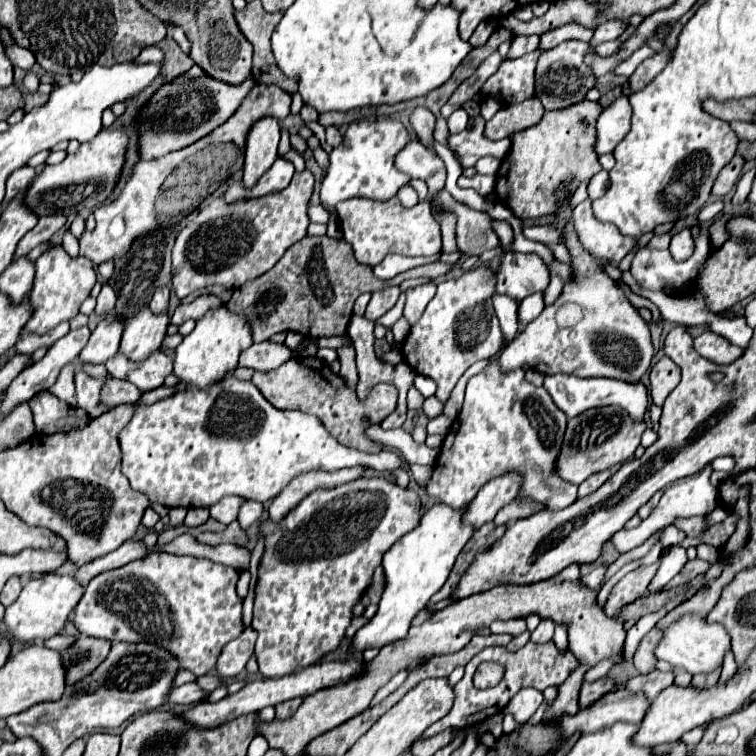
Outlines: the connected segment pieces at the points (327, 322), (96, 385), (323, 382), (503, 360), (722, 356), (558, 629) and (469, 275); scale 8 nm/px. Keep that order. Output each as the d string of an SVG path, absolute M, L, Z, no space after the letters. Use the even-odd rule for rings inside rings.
M304 237L300 243L292 245L284 257L264 273L260 279L234 289L226 307L230 311L246 311L256 343L266 341L274 333L296 331L310 337L332 337L346 335L352 307L358 295L374 293L386 285L400 285L410 277L430 277L438 279L452 271L450 263L430 263L406 273L400 273L392 281L380 281L374 277L370 267L356 263L352 249L344 241L334 241L330 237Z
M76 371L76 399L78 399L78 407L84 409L92 419L100 417L106 407L100 405L100 389L102 389L104 381L102 379L94 379L84 371Z
M300 357L286 361L274 371L262 373L256 371L252 377L252 383L260 389L260 393L276 407L276 409L298 409L310 415L316 415L324 427L342 443L344 447L366 451L366 453L378 453L382 451L382 445L368 439L364 431L364 421L372 425L380 425L392 409L396 409L398 391L396 387L388 383L378 383L364 401L356 397L356 391L350 389L344 379L336 373L332 373L330 365L318 357Z
M564 181L564 187L558 189L556 199L560 205L552 211L556 217L552 225L564 235L564 245L570 253L572 279L564 285L560 297L508 343L500 355L500 365L504 371L514 371L522 365L528 365L530 369L544 375L562 372L576 377L608 377L626 383L638 383L652 365L654 353L650 327L644 323L644 319L640 319L624 291L606 275L606 261L594 257L580 243L572 223L572 195L568 181ZM568 311L574 311L570 313L574 317L566 317Z
M704 331L702 335L698 335L694 339L694 349L702 357L706 357L706 359L710 359L714 363L720 363L720 365L730 365L730 363L734 363L736 359L742 357L740 347L732 345L728 339L720 337L720 335L712 333L712 331Z
M555 625L553 641L560 651L568 648L567 627L565 625Z
M484 265L462 273L458 279L440 281L436 297L402 341L404 361L416 373L438 383L438 399L442 403L448 401L456 381L472 363L490 359L504 349L504 335L492 307L494 293L496 271Z

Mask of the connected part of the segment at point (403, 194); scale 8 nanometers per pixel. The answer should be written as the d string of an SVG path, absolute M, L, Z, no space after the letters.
M406 185L406 187L402 187L400 191L398 191L398 199L406 205L406 207L414 207L414 205L418 205L418 193L410 187L410 185Z

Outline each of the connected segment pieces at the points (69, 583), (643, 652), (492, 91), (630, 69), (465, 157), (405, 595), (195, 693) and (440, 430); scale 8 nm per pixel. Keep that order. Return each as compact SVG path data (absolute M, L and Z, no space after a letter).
M46 573L32 581L28 581L20 593L20 597L6 609L4 623L8 631L22 643L42 643L54 635L60 633L64 623L68 621L68 615L74 611L82 597L84 589L72 575L56 575Z
M652 629L642 637L638 651L632 657L632 663L638 669L638 673L650 673L654 669L656 657L652 657L652 649L656 647L658 641L660 641L660 629Z
M532 51L514 61L502 61L500 69L484 83L484 95L500 95L502 103L520 103L532 97L534 67L540 51Z
M642 45L642 47L636 49L630 57L622 59L622 63L616 67L616 73L622 75L622 77L630 77L630 75L634 73L634 69L636 69L644 59L648 59L648 57L652 57L652 55L654 55L654 51L652 51L648 45Z
M476 117L474 129L462 131L456 135L448 135L448 149L454 153L454 157L462 169L474 167L474 163L480 157L492 155L496 159L502 159L510 151L510 139L490 141L482 135L482 131L484 131L484 119Z
M444 503L432 505L420 517L420 523L408 535L396 541L392 549L384 555L382 567L386 573L386 589L382 593L378 613L356 633L352 645L354 651L362 651L368 647L384 647L408 633L412 619L418 611L422 611L428 605L430 597L444 585L458 553L476 531L472 525L462 523L462 515L466 509L468 505L458 511Z
M186 683L182 687L174 687L172 695L168 697L170 703L180 703L180 705L194 705L202 703L208 699L208 693L202 691L196 683Z
M440 415L440 417L432 419L432 421L428 421L426 429L428 429L428 435L446 435L450 425L452 425L452 419L448 419L446 415Z

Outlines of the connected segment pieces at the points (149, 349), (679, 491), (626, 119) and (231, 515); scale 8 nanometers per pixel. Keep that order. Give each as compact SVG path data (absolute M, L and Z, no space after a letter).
M148 307L140 309L124 329L120 353L128 355L128 359L132 361L144 361L150 353L154 353L160 347L168 323L170 323L168 313L156 315Z
M708 464L701 472L700 475L692 477L692 479L682 479L682 481L676 481L676 485L668 487L658 503L658 507L650 513L648 519L644 519L636 529L622 529L618 531L612 541L614 541L614 547L620 551L620 553L626 553L626 551L632 551L636 547L640 547L642 543L646 543L656 531L662 531L666 529L668 525L672 525L674 519L678 517L692 517L692 515L700 515L700 513L712 513L718 505L718 497L716 497L716 489L710 485L709 476L712 473L712 467Z
M628 93L618 95L608 109L604 109L596 121L596 143L594 151L598 155L612 153L616 143L630 131L632 107L628 103Z
M222 497L218 503L214 503L208 511L210 511L210 517L214 517L216 521L228 525L236 519L236 511L240 509L240 503L244 499L242 497Z

